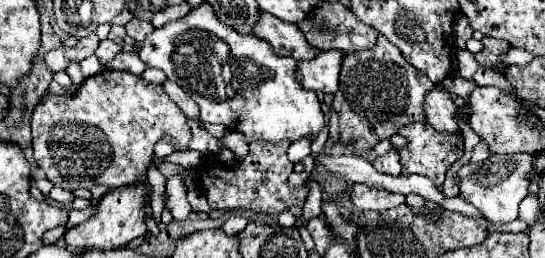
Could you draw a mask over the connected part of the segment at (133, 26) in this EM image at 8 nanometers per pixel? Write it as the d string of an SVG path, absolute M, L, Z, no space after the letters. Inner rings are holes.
M130 20L128 24L126 24L126 32L128 32L128 36L132 36L134 40L138 40L138 42L142 42L150 32L154 30L154 26L150 24L150 22L142 22L142 20Z

